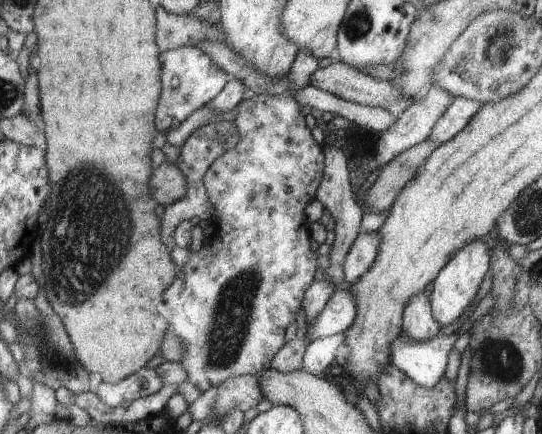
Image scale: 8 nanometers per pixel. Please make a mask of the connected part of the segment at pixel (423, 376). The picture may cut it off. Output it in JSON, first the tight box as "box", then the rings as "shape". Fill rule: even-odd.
{"box":[389,332,459,388],"shape":[[[456,332],[449,335],[438,333],[433,338],[427,340],[413,340],[400,333],[393,341],[389,351],[389,363],[405,372],[414,383],[425,388],[432,387],[440,381],[444,375],[446,367],[446,356],[452,348],[452,344],[459,337]]]}

